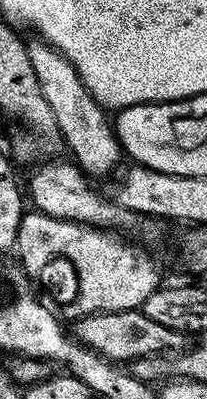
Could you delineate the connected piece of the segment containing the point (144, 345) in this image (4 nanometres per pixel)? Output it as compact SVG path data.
M139 309L119 311L117 313L94 313L88 317L78 318L74 322L73 336L79 344L93 350L107 361L138 363L144 359L159 359L162 353L175 353L182 355L188 352L188 334L178 333L176 329L161 327L161 323L153 323L149 315L145 315Z

